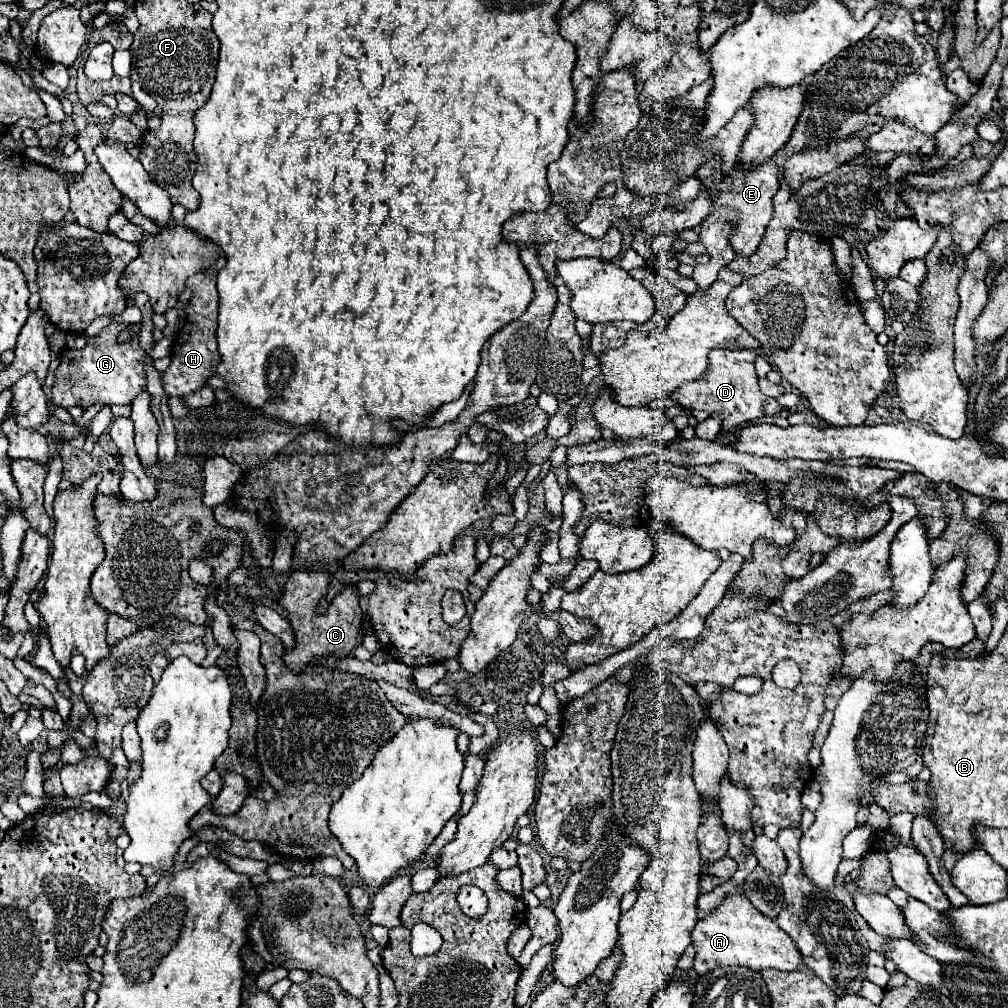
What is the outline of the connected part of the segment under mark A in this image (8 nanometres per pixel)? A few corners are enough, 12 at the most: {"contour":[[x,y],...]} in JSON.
{"contour":[[744,894],[692,930],[694,970],[794,972],[790,936]]}

